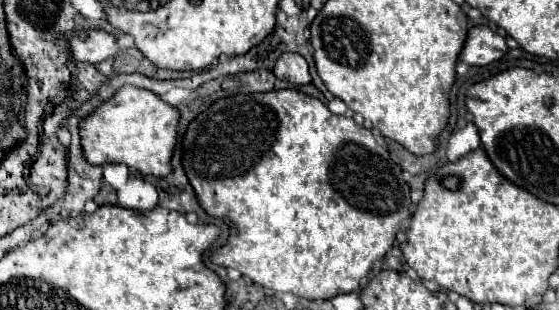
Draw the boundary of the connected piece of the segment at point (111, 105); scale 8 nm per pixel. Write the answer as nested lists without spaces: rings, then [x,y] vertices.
[[[123,85],[113,97],[103,101],[93,113],[81,119],[79,137],[87,163],[123,163],[143,175],[165,177],[171,173],[171,153],[175,149],[179,111],[161,101],[151,91]]]

